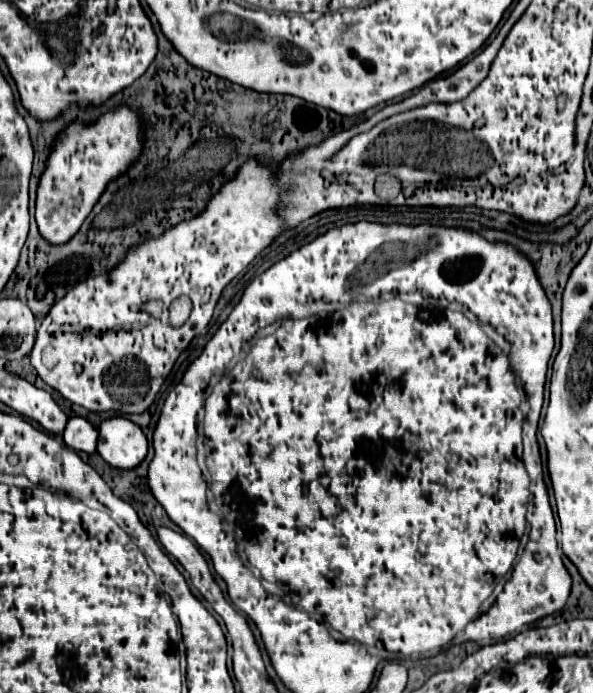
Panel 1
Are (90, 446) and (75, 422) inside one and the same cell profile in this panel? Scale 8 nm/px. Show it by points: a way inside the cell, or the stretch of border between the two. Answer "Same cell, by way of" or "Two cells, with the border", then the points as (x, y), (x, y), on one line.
Same cell, by way of (87, 428)

